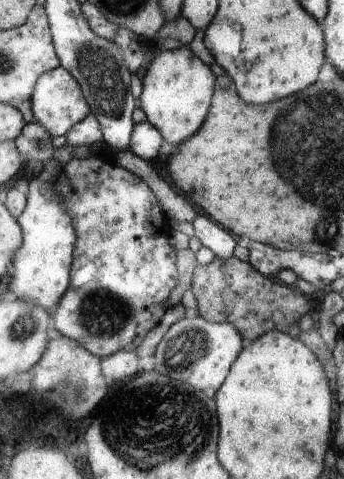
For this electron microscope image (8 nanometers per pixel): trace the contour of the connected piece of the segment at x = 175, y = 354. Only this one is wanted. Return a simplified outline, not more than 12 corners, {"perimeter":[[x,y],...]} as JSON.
{"perimeter":[[231,322],[168,330],[155,371],[219,389],[244,349]]}

